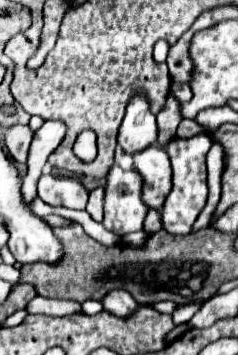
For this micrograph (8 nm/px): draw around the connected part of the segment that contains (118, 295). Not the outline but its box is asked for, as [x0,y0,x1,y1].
[102,289,138,317]

